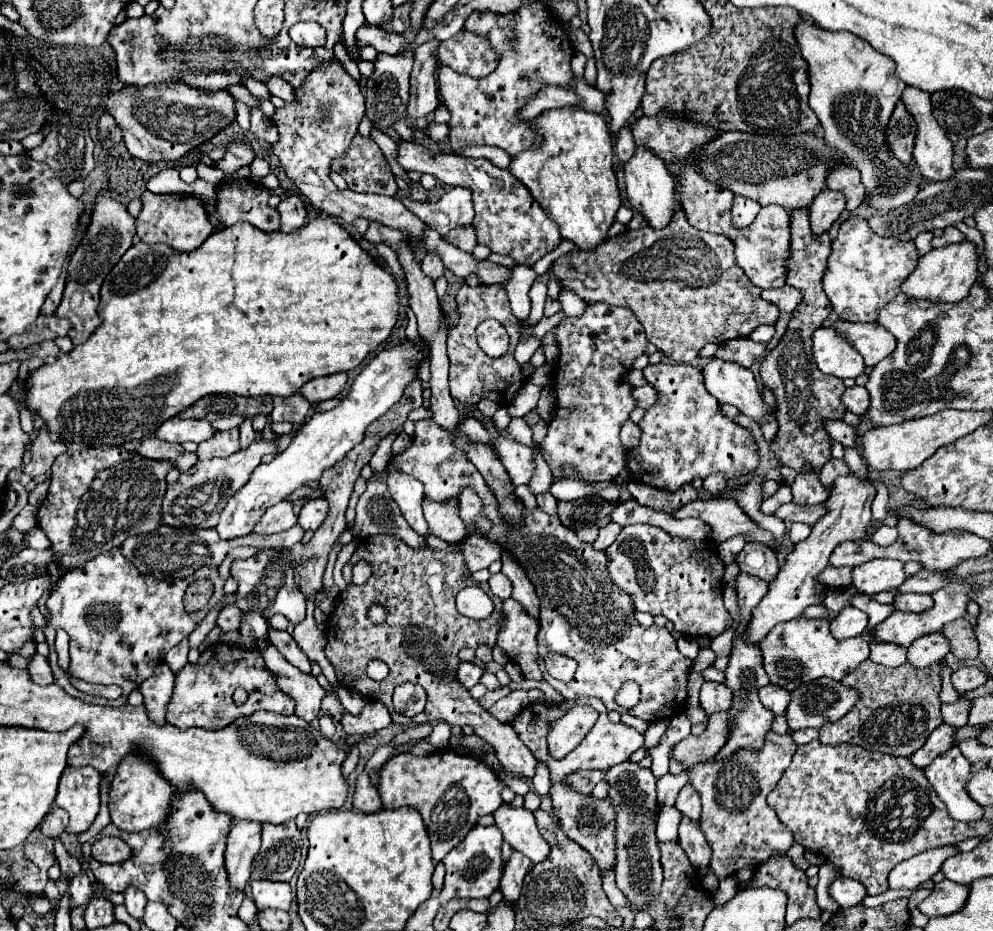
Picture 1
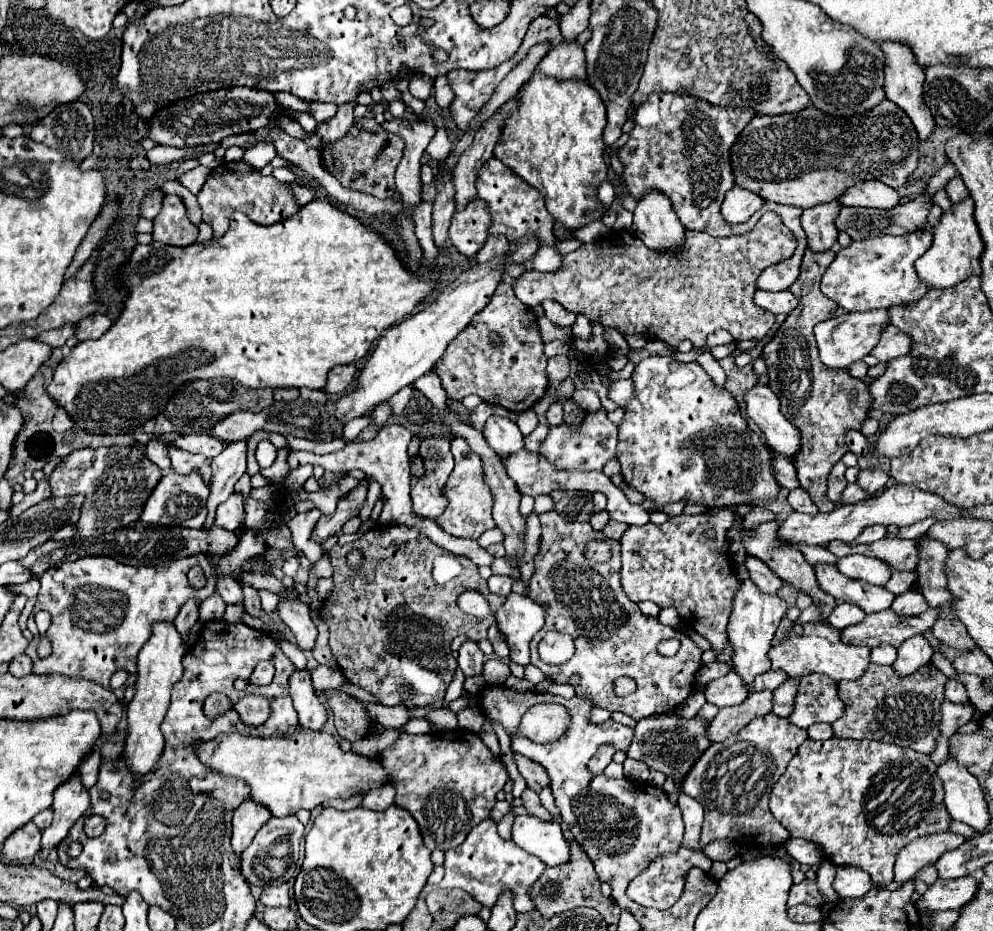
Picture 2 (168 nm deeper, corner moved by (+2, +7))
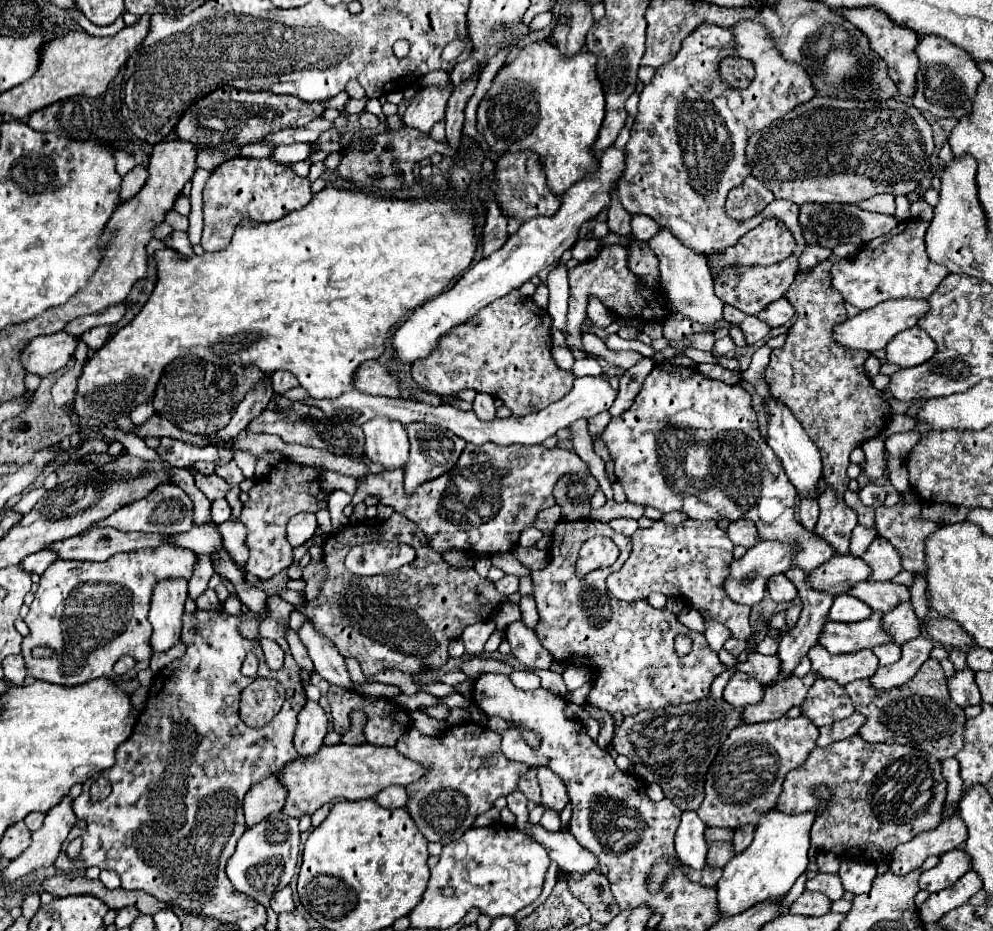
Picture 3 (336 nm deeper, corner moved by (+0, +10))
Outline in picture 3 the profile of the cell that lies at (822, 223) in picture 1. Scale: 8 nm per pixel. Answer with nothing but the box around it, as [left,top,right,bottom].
[799,245,831,271]

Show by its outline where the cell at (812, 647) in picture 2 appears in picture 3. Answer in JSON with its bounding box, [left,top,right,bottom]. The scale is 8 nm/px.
[807,643,879,685]

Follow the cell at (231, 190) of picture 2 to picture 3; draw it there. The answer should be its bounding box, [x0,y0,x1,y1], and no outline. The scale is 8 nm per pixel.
[201,157,311,251]

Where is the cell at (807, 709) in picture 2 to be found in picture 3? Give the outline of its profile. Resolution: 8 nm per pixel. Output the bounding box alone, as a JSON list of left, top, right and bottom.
[799,677,855,727]

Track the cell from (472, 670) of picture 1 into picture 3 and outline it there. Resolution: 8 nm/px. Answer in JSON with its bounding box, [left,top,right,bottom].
[461,619,495,655]

